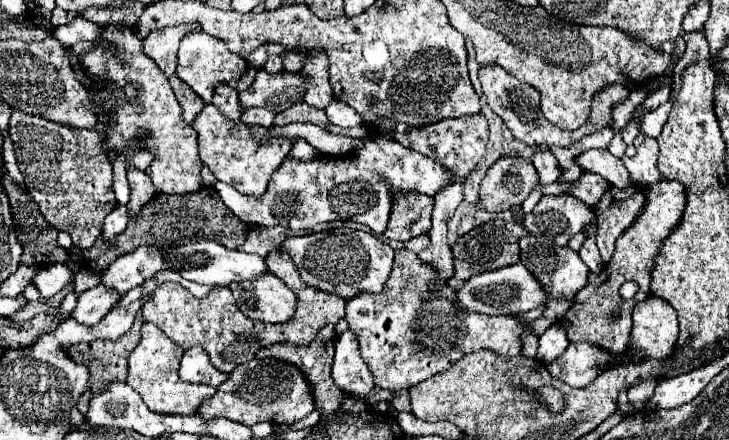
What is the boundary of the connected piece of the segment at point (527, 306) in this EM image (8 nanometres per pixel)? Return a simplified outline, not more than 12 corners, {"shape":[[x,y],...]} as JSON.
{"shape":[[522,263],[454,289],[460,307],[517,316],[546,299]]}

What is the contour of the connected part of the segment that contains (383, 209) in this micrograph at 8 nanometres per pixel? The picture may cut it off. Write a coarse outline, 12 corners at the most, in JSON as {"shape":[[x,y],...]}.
{"shape":[[398,141],[284,161],[262,199],[214,188],[244,223],[386,231],[396,189],[434,197],[450,173]]}

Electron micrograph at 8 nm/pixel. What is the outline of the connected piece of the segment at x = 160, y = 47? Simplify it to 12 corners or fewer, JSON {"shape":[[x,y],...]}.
{"shape":[[200,25],[162,27],[148,33],[144,53],[166,77],[174,75],[178,43]]}

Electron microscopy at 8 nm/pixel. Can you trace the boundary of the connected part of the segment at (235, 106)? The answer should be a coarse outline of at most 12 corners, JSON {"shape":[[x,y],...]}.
{"shape":[[220,85],[212,103],[226,117],[240,119],[242,107],[232,87]]}

